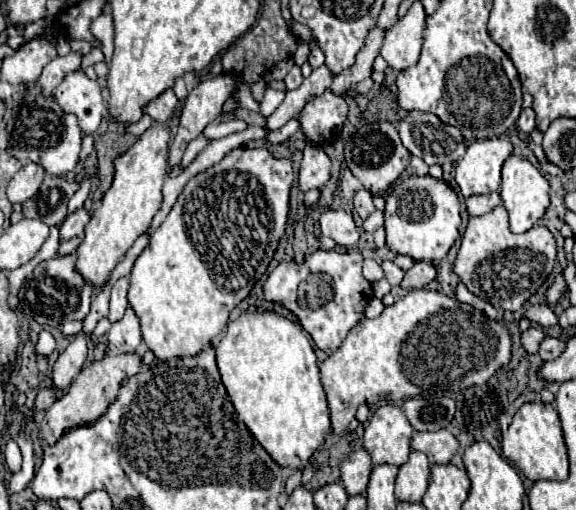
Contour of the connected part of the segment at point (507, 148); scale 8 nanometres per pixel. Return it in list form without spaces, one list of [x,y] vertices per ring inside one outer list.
[[[505,136],[503,138],[489,138],[489,140],[473,142],[467,148],[465,156],[455,166],[455,182],[459,184],[461,194],[465,198],[469,198],[473,194],[489,194],[489,192],[499,190],[499,186],[501,186],[501,166],[511,154],[513,154],[513,146]]]

